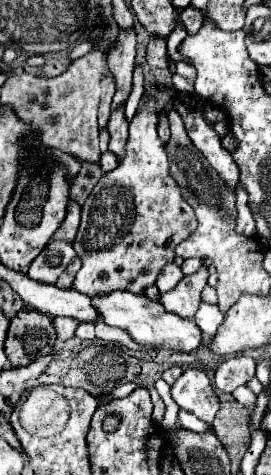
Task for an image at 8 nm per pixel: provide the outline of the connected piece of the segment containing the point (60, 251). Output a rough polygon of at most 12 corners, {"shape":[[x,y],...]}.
{"shape":[[51,240],[31,262],[33,280],[55,284],[75,258],[69,242]]}

